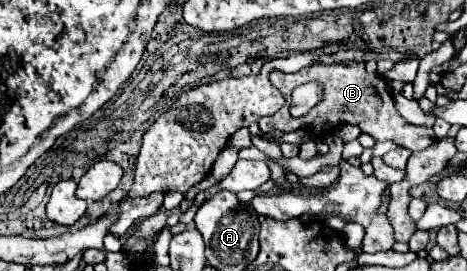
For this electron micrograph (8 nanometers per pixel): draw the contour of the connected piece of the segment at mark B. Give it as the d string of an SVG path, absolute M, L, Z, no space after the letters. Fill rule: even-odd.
M353 61L349 65L311 65L311 67L305 67L297 73L271 71L269 81L273 83L273 87L277 87L281 91L281 95L285 95L286 103L281 107L281 111L259 121L261 133L269 133L273 129L279 129L285 133L297 131L297 129L311 129L315 135L321 135L323 125L329 121L333 127L337 127L341 123L359 125L361 131L369 133L375 141L391 139L391 141L395 141L395 143L399 143L411 151L421 151L421 149L425 149L437 141L433 129L411 125L399 117L399 113L395 109L393 95L389 93L385 79L377 73L373 73L373 75L365 73L365 61ZM309 81L321 83L323 99L321 99L321 103L317 103L317 107L313 107L313 111L309 111L309 115L303 115L301 119L297 119L289 112L291 93L295 87L309 83Z

